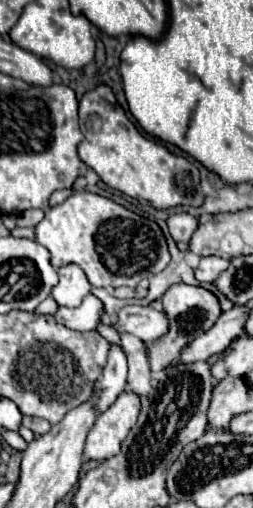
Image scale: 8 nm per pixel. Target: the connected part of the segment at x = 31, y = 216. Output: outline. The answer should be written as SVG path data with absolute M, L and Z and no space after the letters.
M26 210L24 214L18 216L18 226L36 226L42 220L44 212L42 210Z

